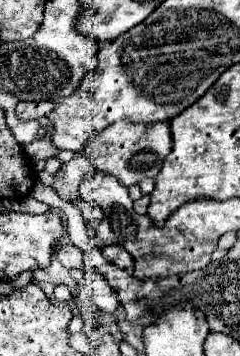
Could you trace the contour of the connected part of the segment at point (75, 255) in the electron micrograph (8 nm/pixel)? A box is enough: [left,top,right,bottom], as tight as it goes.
[54,244,84,268]

